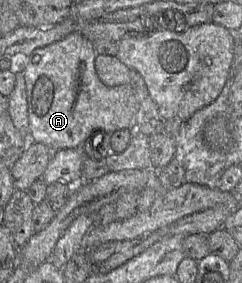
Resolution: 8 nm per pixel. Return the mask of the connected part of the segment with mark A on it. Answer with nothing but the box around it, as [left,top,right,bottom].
[23,32,138,150]

